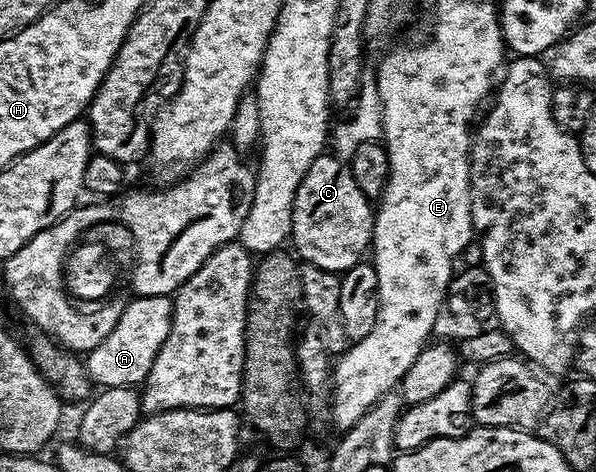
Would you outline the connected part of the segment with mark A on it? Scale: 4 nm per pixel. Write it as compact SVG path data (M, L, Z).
M149 293L144 296L132 298L126 304L125 311L112 333L94 350L88 352L85 368L92 382L102 388L130 387L142 384L146 376L150 373L155 357L158 356L159 349L163 347L167 337L170 335L170 327L173 325L174 308L174 300L168 295Z

